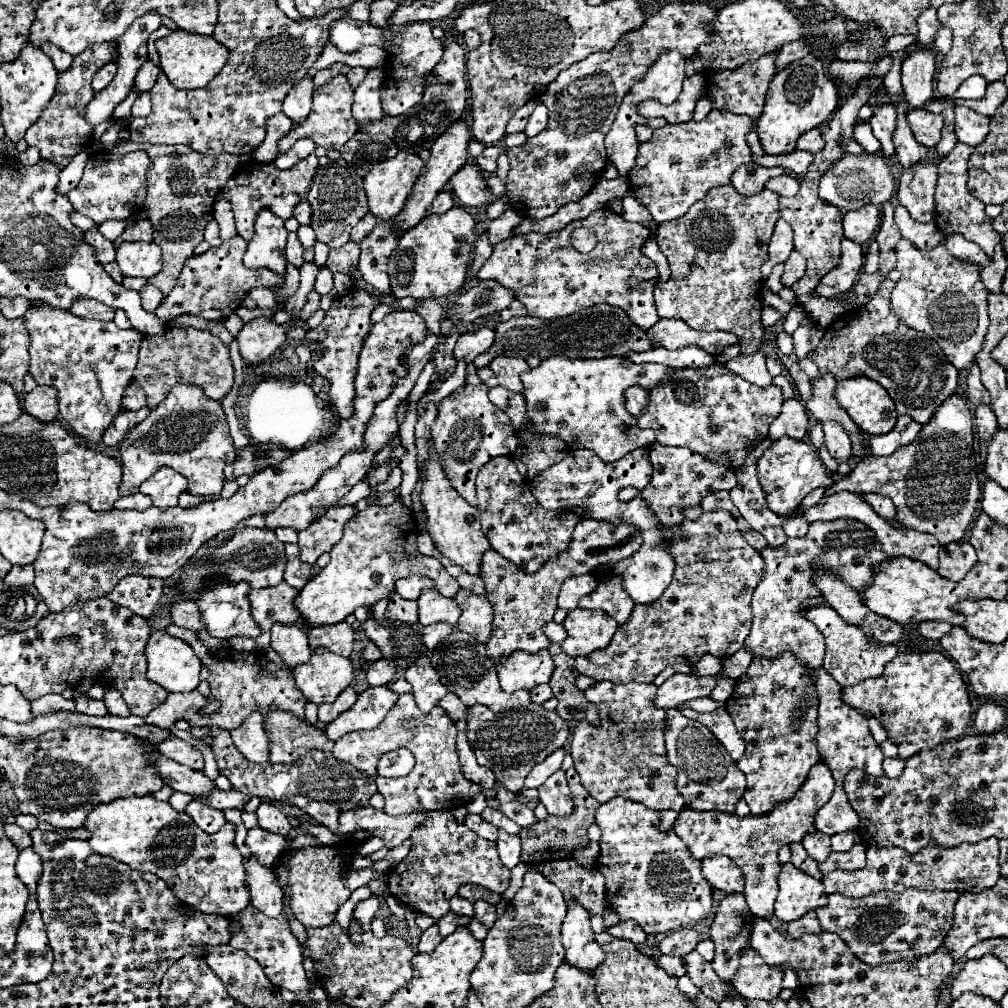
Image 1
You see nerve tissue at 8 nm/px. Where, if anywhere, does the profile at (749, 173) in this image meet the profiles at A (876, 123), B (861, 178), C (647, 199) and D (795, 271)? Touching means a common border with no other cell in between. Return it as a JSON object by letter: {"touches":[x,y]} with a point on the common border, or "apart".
{"A":"apart","B":"apart","C":{"touches":[737,168]},"D":"apart"}

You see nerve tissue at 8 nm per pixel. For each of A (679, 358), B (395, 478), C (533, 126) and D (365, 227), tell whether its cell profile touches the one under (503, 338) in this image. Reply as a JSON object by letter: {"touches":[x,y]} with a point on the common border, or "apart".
{"A":{"touches":[639,352]},"B":"apart","C":"apart","D":"apart"}

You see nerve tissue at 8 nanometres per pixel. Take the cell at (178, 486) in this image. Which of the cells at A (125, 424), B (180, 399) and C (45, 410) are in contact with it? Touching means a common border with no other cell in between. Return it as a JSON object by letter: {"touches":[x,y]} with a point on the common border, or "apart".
{"A":"apart","B":{"touches":[171,468]},"C":"apart"}

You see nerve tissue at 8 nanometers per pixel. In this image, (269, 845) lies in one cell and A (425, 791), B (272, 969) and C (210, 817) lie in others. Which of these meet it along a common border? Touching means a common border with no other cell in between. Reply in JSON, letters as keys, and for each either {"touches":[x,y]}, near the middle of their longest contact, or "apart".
{"A":"apart","B":"apart","C":"apart"}

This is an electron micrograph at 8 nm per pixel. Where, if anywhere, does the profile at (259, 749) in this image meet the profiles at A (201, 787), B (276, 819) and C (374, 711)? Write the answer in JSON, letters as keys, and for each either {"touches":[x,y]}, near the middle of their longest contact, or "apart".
{"A":"apart","B":"apart","C":"apart"}

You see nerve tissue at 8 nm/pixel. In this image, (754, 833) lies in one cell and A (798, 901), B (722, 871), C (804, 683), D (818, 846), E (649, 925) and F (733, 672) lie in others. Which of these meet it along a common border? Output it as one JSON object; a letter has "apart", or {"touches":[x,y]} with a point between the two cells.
{"A":{"touches":[778,889]},"B":{"touches":[733,862]},"C":{"touches":[789,797]},"D":{"touches":[806,834]},"E":{"touches":[685,844]},"F":"apart"}

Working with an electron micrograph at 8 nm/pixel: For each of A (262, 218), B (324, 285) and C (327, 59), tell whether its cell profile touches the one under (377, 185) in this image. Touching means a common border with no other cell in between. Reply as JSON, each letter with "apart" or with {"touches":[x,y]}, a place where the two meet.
{"A":"apart","B":"apart","C":"apart"}

